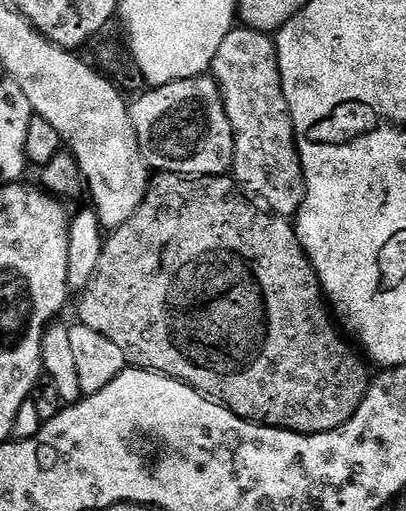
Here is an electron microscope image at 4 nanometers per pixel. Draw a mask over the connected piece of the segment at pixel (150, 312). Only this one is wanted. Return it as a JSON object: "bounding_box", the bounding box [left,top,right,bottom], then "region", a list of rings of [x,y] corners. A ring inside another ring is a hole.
{"bounding_box":[76,171,370,435],"region":[[[165,171],[153,174],[146,197],[134,213],[134,217],[130,217],[126,225],[122,225],[105,238],[98,269],[87,287],[78,295],[80,304],[77,305],[76,311],[80,314],[79,322],[94,329],[94,333],[110,337],[110,341],[114,341],[114,345],[122,349],[127,362],[133,368],[179,379],[181,383],[187,383],[201,395],[224,404],[238,417],[248,419],[252,423],[262,423],[265,427],[297,431],[300,435],[333,431],[346,425],[346,421],[354,417],[358,405],[362,405],[370,382],[369,364],[359,354],[356,356],[352,352],[353,344],[340,339],[339,333],[336,332],[337,324],[326,306],[326,296],[321,288],[320,278],[317,277],[312,262],[302,249],[295,226],[285,216],[273,215],[264,209],[258,211],[254,207],[255,204],[248,205],[247,202],[249,203],[249,200],[239,191],[235,178],[228,175],[189,177]]]}

